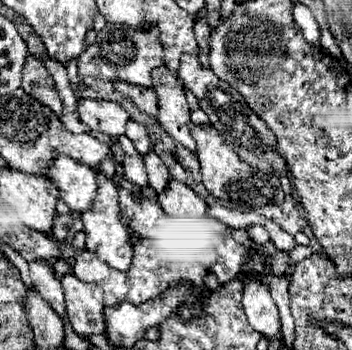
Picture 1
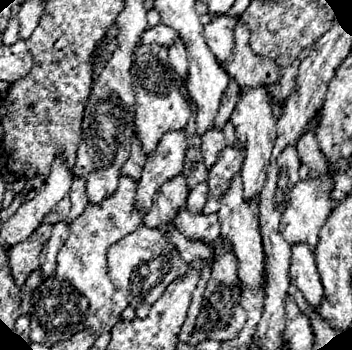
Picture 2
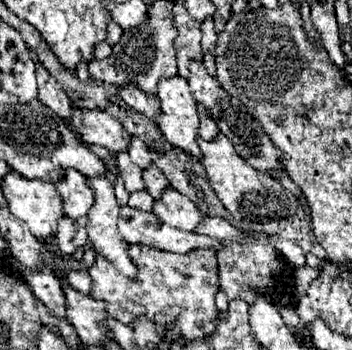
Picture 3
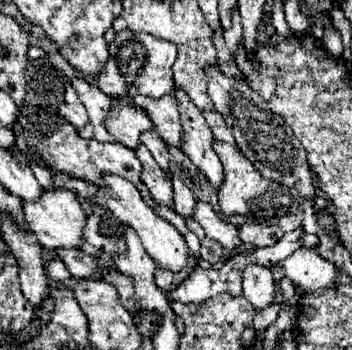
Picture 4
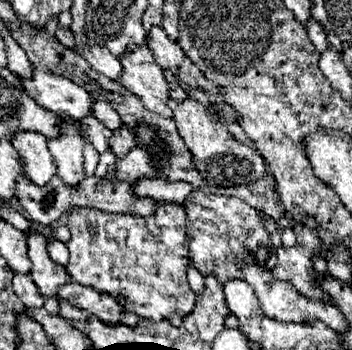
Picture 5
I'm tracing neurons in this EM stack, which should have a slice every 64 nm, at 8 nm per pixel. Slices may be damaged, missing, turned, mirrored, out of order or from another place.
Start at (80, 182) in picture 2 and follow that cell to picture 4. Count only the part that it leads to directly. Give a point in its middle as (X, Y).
(227, 63)

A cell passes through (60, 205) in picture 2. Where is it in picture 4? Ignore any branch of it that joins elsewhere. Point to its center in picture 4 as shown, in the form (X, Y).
(233, 37)

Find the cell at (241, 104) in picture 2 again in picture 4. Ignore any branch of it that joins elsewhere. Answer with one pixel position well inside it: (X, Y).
(164, 243)

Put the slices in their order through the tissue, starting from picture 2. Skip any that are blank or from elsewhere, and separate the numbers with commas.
2, 4, 1, 3, 5

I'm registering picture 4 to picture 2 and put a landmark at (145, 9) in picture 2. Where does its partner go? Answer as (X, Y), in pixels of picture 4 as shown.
(325, 243)

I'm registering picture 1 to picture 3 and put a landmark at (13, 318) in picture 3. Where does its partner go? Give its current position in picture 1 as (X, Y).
(8, 301)

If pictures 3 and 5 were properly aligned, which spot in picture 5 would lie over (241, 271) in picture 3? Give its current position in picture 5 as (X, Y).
(209, 237)

